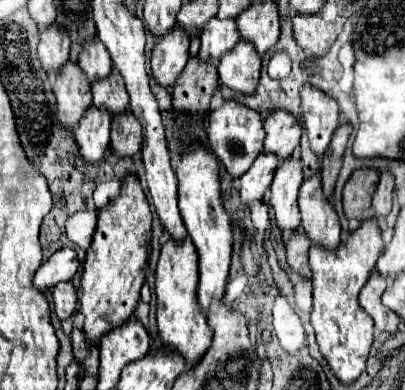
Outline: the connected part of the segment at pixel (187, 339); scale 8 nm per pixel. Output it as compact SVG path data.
M191 238L184 240L166 240L162 244L162 254L156 266L156 298L158 298L158 334L162 344L172 346L186 358L186 366L192 368L202 354L210 348L212 328L208 326L206 314L198 305L196 292L199 281L198 254Z

